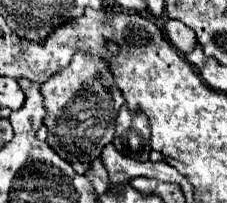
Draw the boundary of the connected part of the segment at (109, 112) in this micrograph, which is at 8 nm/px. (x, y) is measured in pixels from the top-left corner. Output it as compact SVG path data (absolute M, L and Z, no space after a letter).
M82 52L74 54L68 68L42 84L40 92L44 96L44 124L48 128L48 142L52 150L56 150L56 154L60 154L66 162L94 162L104 144L112 142L116 116L124 104L108 66L100 62L100 58L86 56Z

